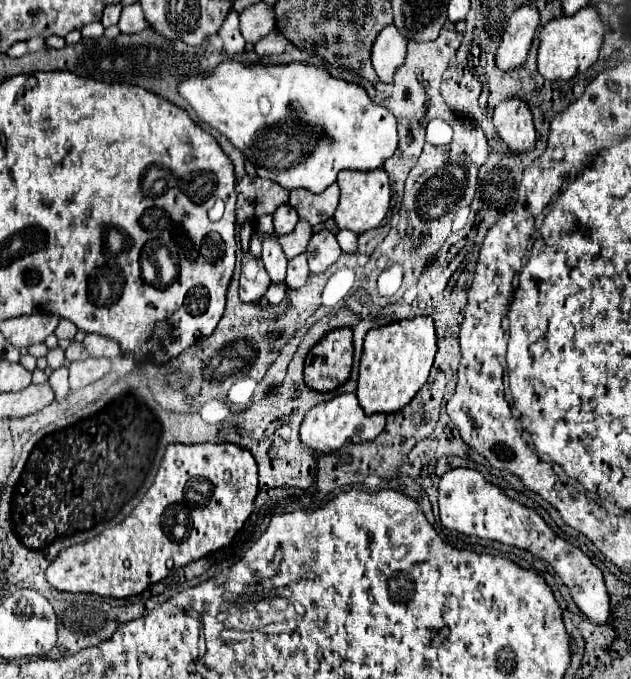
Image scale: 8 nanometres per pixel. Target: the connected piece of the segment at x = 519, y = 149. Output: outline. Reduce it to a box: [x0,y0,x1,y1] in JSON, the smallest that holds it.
[495,98,535,154]

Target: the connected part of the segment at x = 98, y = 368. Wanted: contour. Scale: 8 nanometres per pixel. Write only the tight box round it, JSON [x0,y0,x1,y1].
[69,358,111,390]

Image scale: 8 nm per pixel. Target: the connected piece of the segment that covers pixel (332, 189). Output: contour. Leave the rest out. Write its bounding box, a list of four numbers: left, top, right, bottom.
[289,184,339,226]

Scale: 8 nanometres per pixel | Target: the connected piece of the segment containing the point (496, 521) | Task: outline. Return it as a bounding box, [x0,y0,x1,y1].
[439,468,609,624]

